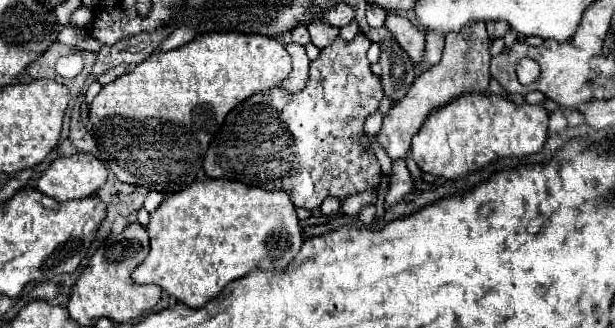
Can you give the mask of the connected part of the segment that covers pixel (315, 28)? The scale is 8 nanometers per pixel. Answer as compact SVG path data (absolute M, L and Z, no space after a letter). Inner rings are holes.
M310 22L308 26L308 32L310 32L310 38L312 38L312 44L318 46L318 48L326 48L334 42L334 38L338 38L338 28L334 26L328 26L324 22Z

